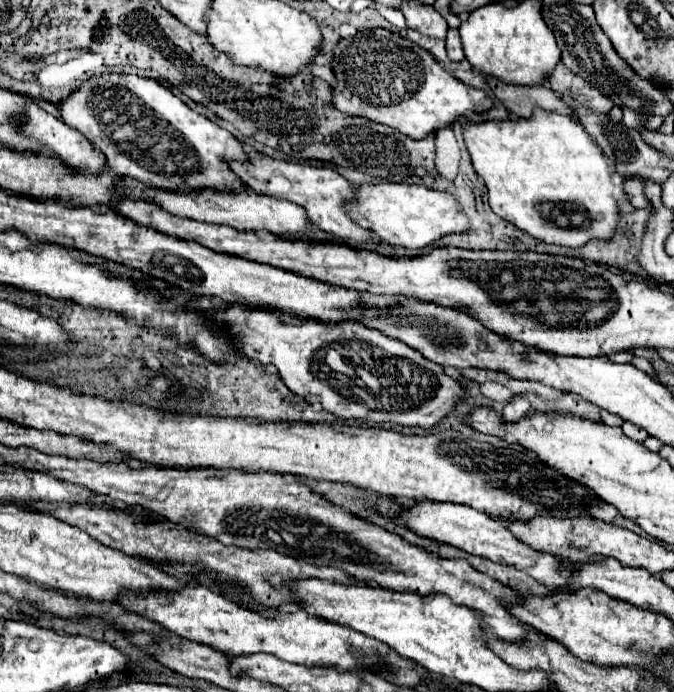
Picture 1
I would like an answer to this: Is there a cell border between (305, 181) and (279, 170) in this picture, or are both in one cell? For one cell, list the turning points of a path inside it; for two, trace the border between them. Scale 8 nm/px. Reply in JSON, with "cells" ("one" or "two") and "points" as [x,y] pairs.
{"cells":"one","points":[[306,180]]}

